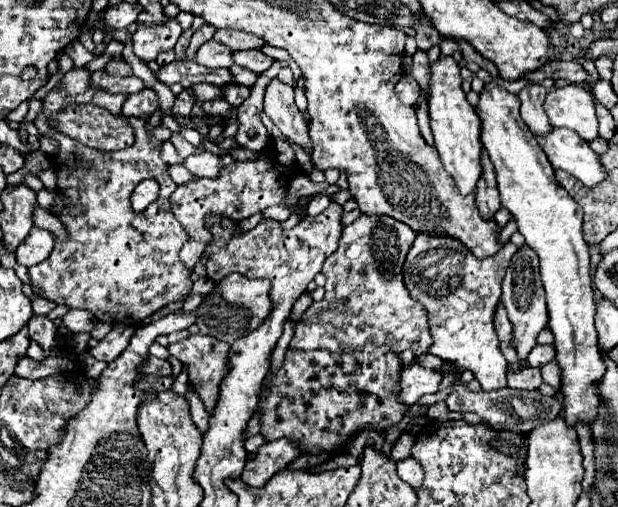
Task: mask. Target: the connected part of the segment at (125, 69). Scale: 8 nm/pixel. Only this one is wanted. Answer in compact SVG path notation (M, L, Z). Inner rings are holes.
M122 57L112 59L112 61L106 65L106 71L108 71L108 73L112 73L112 75L122 75L122 77L132 75L132 69L128 67L128 63L126 63Z

